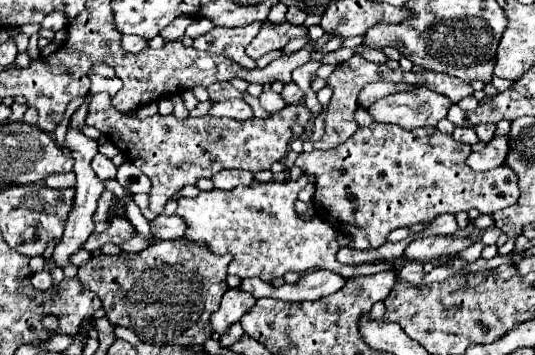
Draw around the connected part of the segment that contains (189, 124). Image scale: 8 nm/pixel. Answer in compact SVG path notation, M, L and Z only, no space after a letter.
M101 92L101 94L93 94L89 98L89 112L87 112L85 124L97 128L111 144L115 144L123 152L123 156L129 162L133 162L145 176L149 176L149 180L151 180L149 208L153 212L163 214L167 200L173 194L177 194L183 186L197 184L199 178L213 178L213 174L227 170L227 168L243 168L249 172L269 170L273 166L273 162L279 162L287 152L287 146L289 146L291 136L293 136L291 126L295 122L307 124L309 116L311 116L311 112L305 108L305 104L291 104L269 118L253 118L253 120L245 120L245 122L237 122L233 118L213 118L213 116L179 120L175 116L161 116L161 114L155 114L149 118L133 118L133 116L117 112L111 104L109 94Z

